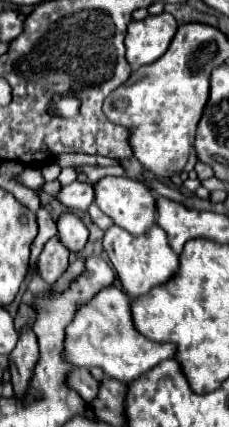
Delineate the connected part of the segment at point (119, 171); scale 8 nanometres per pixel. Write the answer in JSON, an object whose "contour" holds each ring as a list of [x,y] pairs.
{"contour":[[[81,165],[81,167],[75,167],[77,171],[85,171],[89,181],[95,183],[95,181],[101,181],[103,177],[109,177],[109,175],[125,175],[125,169],[121,165],[115,165],[115,167],[91,167],[91,165]]]}

